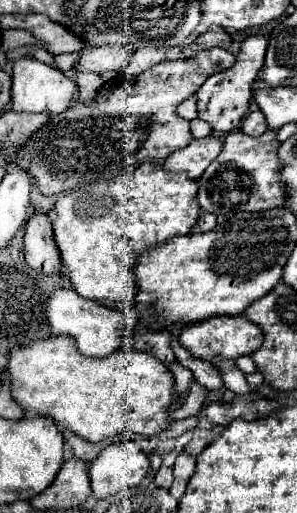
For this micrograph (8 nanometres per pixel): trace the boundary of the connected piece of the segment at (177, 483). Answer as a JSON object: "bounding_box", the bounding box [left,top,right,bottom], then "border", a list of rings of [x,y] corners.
{"bounding_box":[170,454,196,492],"border":[[[178,454],[176,458],[176,464],[174,464],[174,486],[170,492],[182,492],[186,482],[190,480],[192,472],[194,472],[194,466],[196,466],[196,458],[188,456],[188,454]]]}

